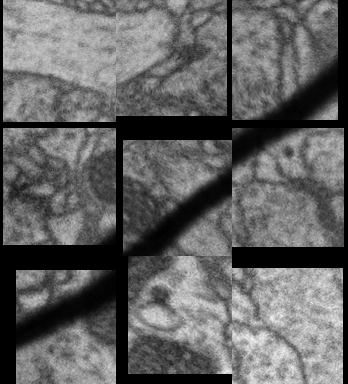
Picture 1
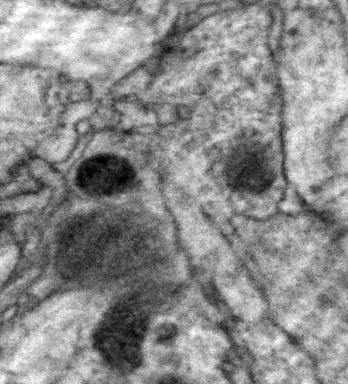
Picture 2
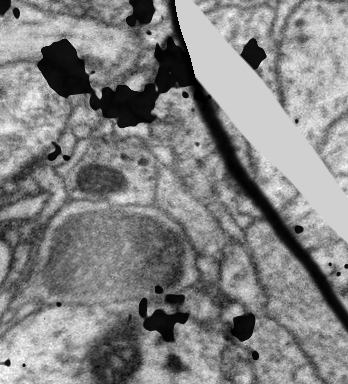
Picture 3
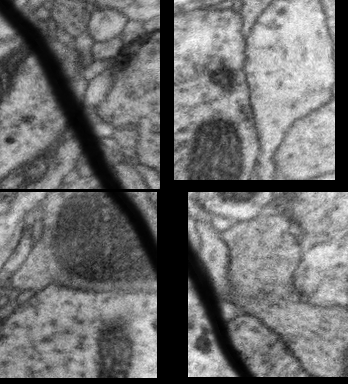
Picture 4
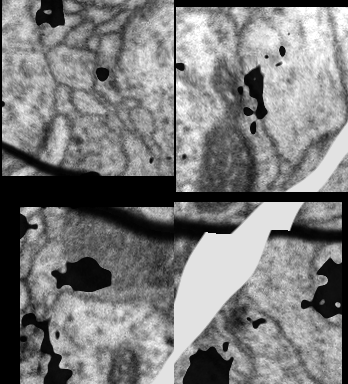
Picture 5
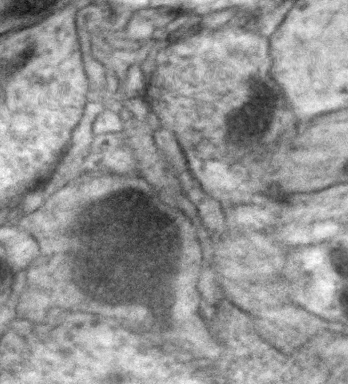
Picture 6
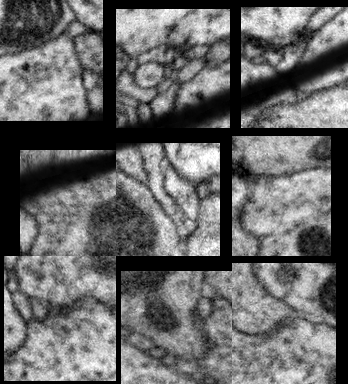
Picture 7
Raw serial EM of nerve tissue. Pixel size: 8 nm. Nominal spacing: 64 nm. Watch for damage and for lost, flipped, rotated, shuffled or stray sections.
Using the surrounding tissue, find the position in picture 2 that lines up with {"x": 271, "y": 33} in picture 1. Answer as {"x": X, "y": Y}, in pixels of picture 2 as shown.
{"x": 265, "y": 20}

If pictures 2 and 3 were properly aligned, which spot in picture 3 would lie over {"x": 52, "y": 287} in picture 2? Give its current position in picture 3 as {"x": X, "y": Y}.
{"x": 39, "y": 299}

